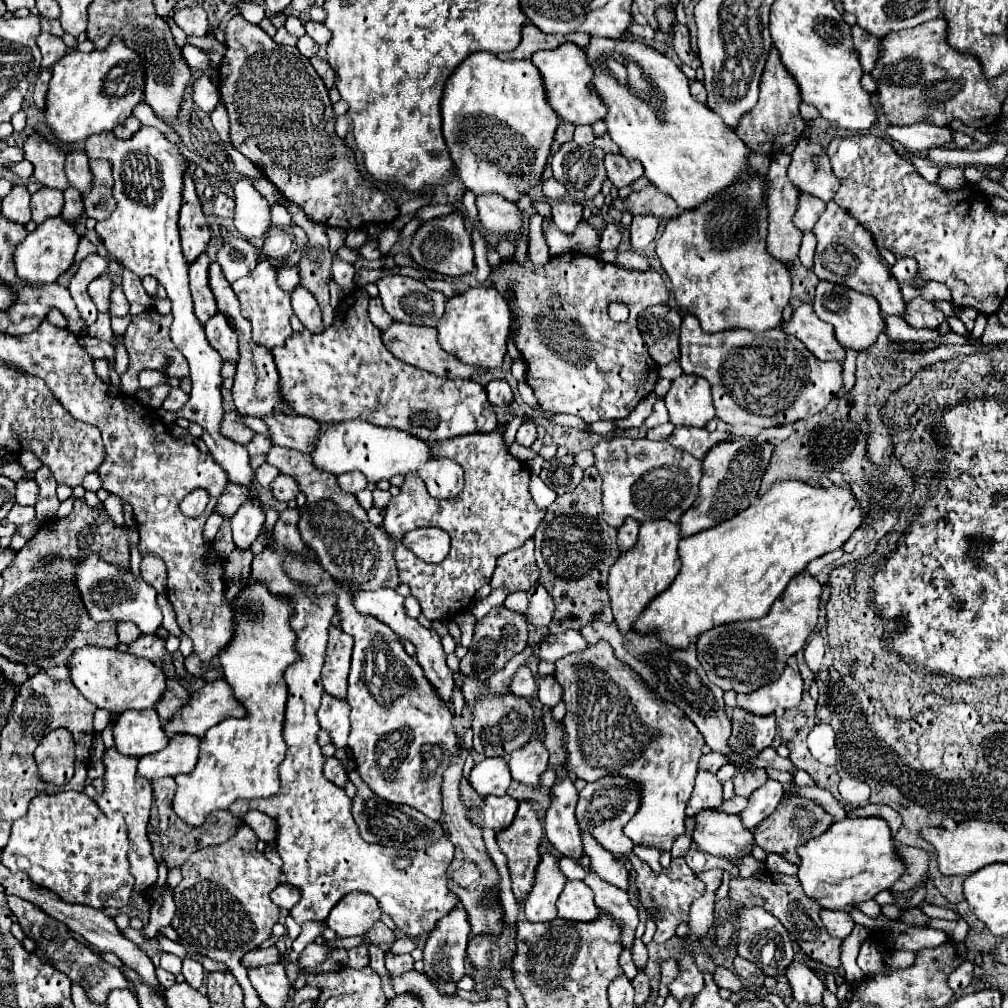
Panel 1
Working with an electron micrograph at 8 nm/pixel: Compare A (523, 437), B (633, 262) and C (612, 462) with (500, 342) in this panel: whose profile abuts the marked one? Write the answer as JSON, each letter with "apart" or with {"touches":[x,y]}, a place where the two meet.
{"A":"apart","B":"apart","C":"apart"}

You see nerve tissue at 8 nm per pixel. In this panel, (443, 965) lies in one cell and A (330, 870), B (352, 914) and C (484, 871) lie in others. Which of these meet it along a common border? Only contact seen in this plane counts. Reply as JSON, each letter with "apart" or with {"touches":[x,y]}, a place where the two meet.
{"A":{"touches":[441,920]},"B":"apart","C":{"touches":[467,918]}}

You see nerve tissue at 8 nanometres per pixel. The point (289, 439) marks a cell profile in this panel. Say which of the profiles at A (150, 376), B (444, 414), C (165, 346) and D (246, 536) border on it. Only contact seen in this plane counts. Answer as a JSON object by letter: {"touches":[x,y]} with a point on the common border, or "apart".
{"A":"apart","B":{"touches":[307,416]},"C":"apart","D":"apart"}

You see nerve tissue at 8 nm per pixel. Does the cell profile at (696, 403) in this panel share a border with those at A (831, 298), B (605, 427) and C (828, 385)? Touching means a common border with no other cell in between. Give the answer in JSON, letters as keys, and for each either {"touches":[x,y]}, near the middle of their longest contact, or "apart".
{"A":"apart","B":"apart","C":{"touches":[710,388]}}

